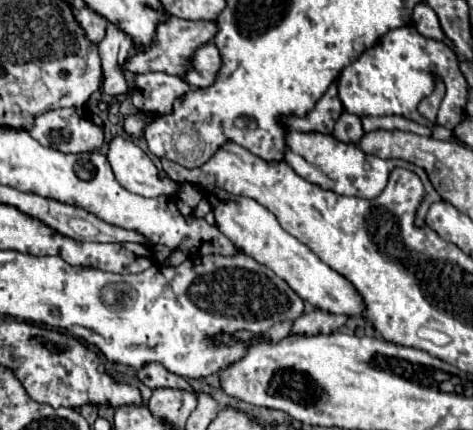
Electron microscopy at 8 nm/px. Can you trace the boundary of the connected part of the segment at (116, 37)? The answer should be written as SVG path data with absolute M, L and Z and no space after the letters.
M115 25L107 27L105 39L97 45L103 67L103 83L101 89L105 95L117 97L129 91L127 79L123 75L123 65L133 49L133 41Z

